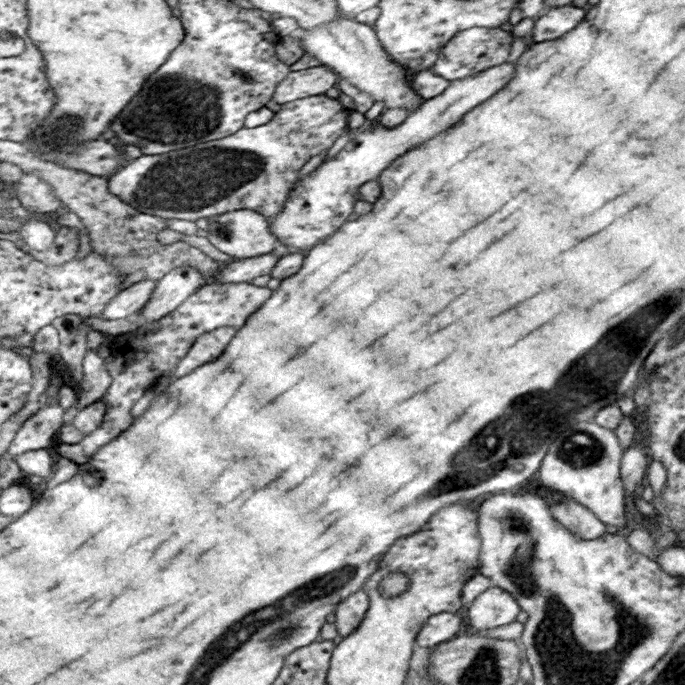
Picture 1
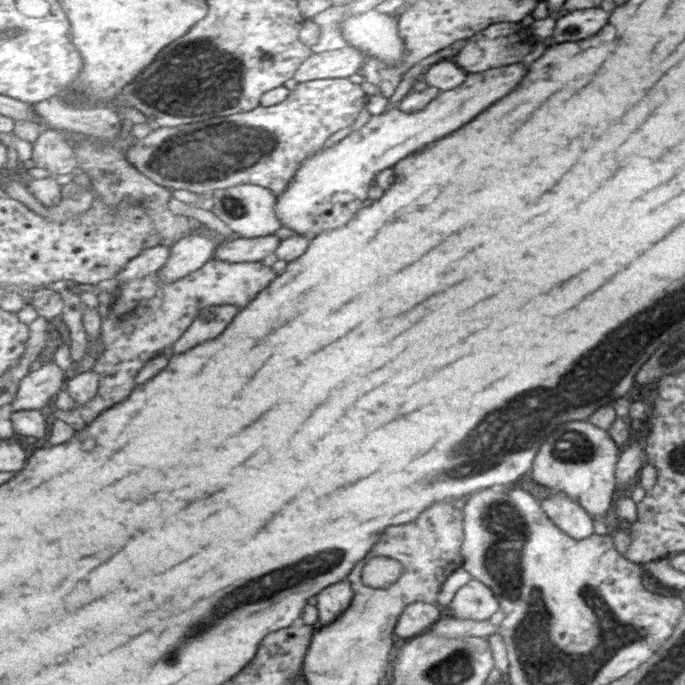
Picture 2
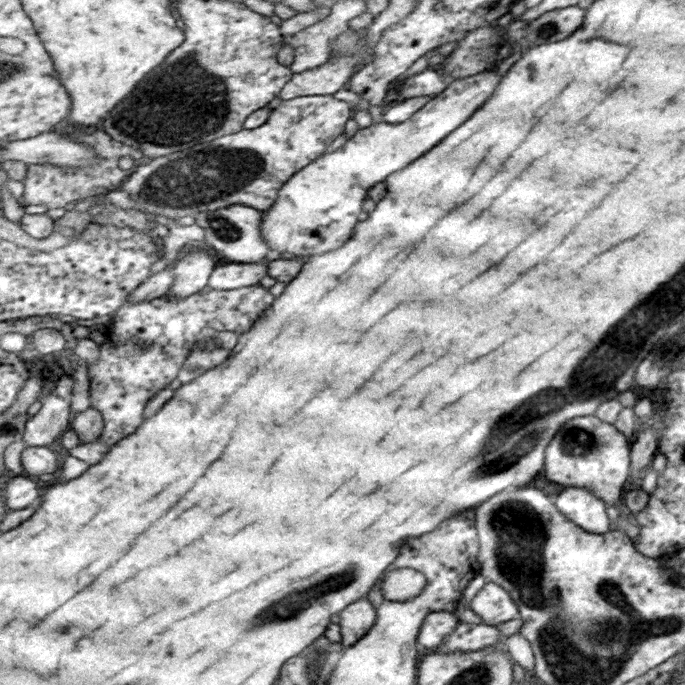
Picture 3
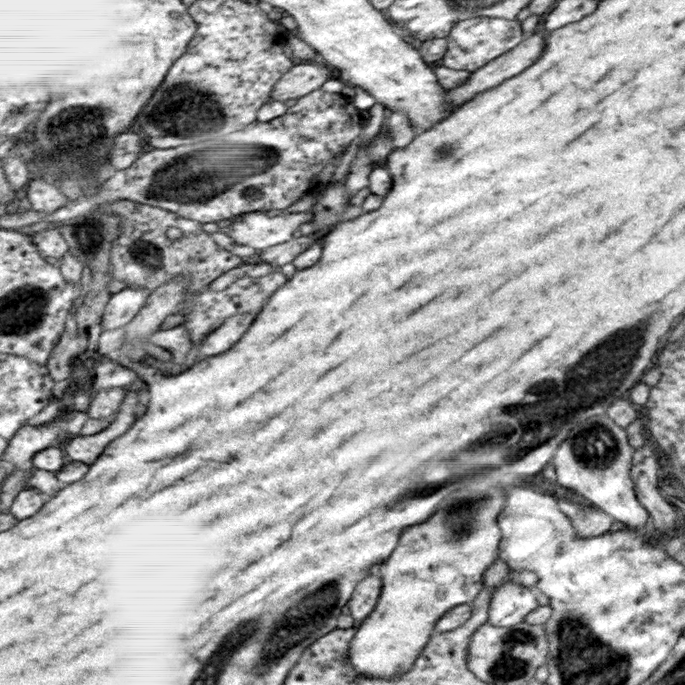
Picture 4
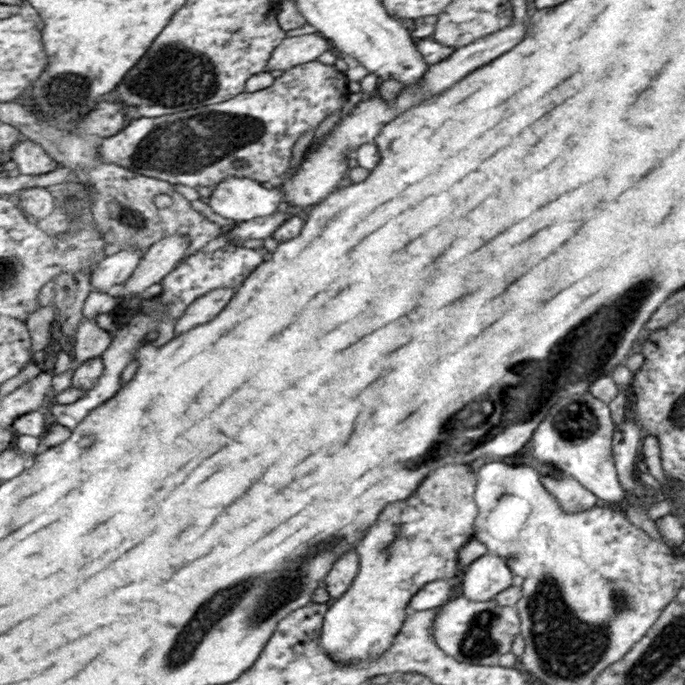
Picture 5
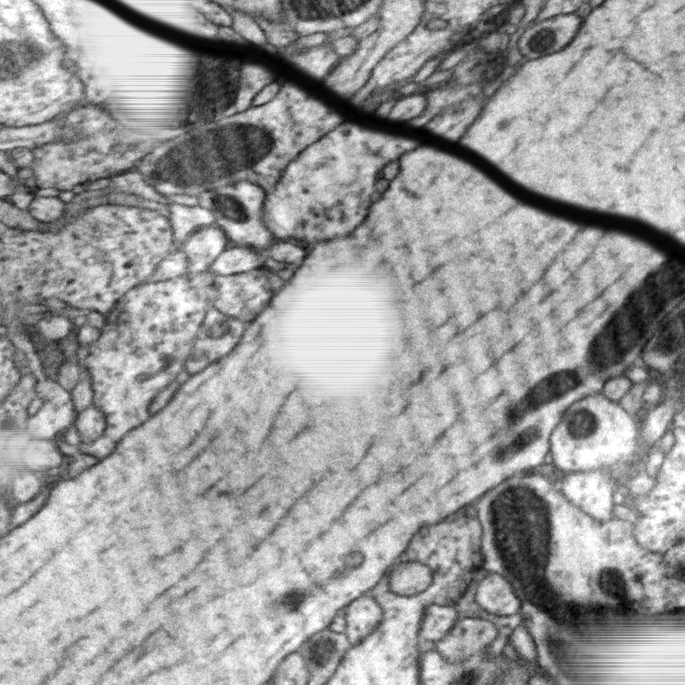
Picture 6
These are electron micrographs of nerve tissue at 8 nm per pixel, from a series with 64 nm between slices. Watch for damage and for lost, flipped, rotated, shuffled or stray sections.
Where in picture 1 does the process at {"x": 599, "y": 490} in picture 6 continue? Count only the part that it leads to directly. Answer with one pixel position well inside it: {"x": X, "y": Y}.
{"x": 575, "y": 516}

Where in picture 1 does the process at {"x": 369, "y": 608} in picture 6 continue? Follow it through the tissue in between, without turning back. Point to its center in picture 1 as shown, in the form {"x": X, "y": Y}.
{"x": 348, "y": 616}

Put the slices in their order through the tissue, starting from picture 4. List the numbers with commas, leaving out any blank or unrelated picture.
4, 5, 1, 2, 3, 6

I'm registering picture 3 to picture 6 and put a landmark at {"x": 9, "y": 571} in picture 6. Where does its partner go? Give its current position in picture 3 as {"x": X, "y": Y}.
{"x": 8, "y": 574}

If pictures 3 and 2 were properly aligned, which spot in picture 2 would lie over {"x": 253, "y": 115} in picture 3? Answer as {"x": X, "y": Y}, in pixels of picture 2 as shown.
{"x": 270, "y": 93}

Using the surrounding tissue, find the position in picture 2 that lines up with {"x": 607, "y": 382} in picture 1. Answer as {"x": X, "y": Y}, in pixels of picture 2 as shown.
{"x": 604, "y": 386}

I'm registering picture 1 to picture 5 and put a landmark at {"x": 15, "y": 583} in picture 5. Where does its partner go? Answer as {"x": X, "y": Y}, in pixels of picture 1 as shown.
{"x": 22, "y": 622}

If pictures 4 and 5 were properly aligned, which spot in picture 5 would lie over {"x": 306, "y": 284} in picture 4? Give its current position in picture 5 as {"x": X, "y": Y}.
{"x": 290, "y": 256}

